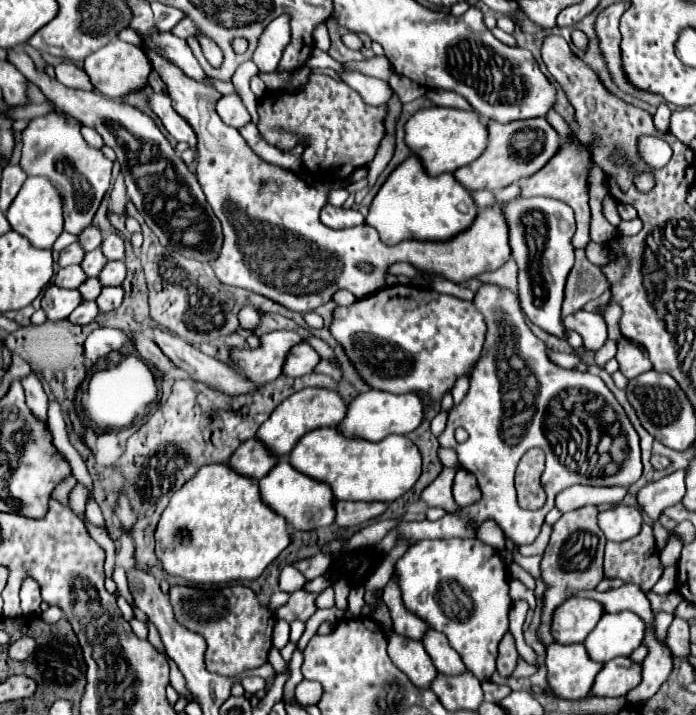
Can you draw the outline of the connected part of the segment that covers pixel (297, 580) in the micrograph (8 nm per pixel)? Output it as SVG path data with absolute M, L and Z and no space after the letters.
M284 566L282 568L282 572L280 572L280 580L278 580L278 584L280 584L280 590L284 590L284 592L294 592L294 590L300 590L302 586L304 586L304 582L307 582L306 578L296 570L296 568L292 568L292 566Z

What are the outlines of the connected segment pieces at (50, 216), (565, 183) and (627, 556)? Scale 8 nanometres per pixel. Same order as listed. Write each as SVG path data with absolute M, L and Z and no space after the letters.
M32 176L24 182L18 196L14 198L10 210L6 212L8 222L12 224L14 232L26 236L32 246L36 248L52 248L56 238L64 232L64 216L62 216L62 196L54 188L54 184L48 178Z
M562 144L562 150L534 176L522 178L518 182L520 186L520 198L532 198L532 196L546 196L546 198L556 198L566 202L576 216L576 232L572 236L572 246L584 248L590 242L590 206L588 206L588 182L586 182L586 172L590 162L590 152L586 146L574 146L574 144Z
M644 524L640 534L626 542L606 544L604 556L606 578L620 578L624 582L638 584L642 592L648 592L662 576L662 570L664 568L658 558L658 548L650 524Z

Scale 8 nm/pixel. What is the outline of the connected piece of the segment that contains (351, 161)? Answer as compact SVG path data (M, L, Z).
M312 74L310 82L304 90L298 92L268 92L258 100L258 130L266 142L272 146L278 146L280 150L292 150L294 146L302 144L304 146L304 168L310 172L312 178L322 180L322 182L336 182L336 180L346 180L352 176L354 170L368 166L378 150L380 140L384 138L384 118L386 118L386 106L368 106L360 98L356 90L352 90L348 84L338 82L330 76L318 76Z

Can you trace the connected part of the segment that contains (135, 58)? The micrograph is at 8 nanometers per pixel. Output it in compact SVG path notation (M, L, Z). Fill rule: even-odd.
M116 40L112 44L100 48L98 52L90 54L84 62L84 70L86 70L86 74L90 76L90 82L94 84L94 88L100 94L116 100L116 98L122 98L124 94L128 94L132 90L138 90L138 88L146 86L148 74L152 72L152 62L150 62L144 48L126 44L122 40Z

